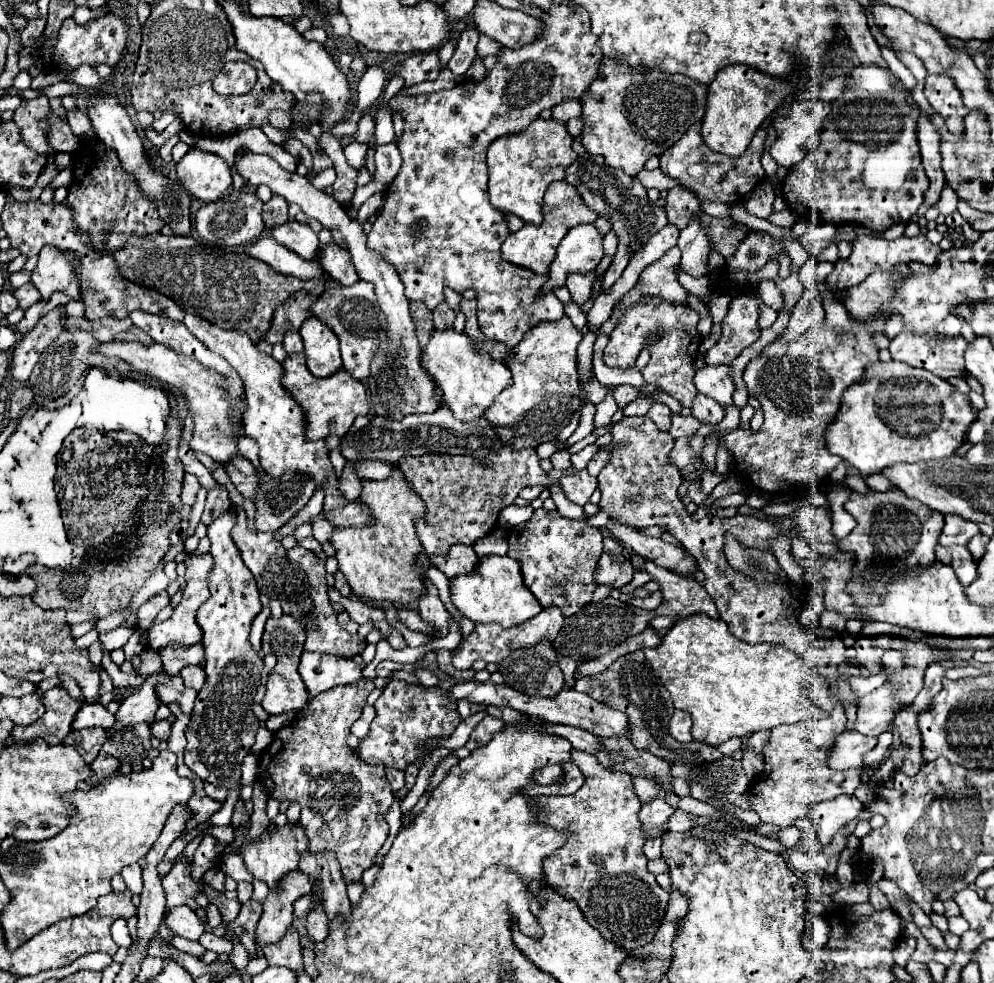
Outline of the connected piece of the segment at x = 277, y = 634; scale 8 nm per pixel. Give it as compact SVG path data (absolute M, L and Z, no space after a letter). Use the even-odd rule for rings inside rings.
M282 614L280 618L270 616L266 620L266 626L264 626L264 640L266 640L264 652L266 652L266 648L270 648L270 654L274 654L278 662L276 662L272 674L266 680L266 696L262 700L262 708L270 714L282 714L282 712L288 712L288 710L306 708L310 696L306 692L304 680L298 674L298 660L304 652L304 640L306 640L304 626L300 622L296 622L290 614Z

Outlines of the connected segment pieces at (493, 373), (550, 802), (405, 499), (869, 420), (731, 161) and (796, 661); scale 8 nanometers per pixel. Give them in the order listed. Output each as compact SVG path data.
M452 328L432 330L430 342L422 350L420 364L424 372L434 380L434 384L442 390L446 406L462 422L480 418L482 412L490 404L494 404L496 396L510 386L510 370L500 360L494 360L488 352L478 350L466 334L458 334Z
M576 748L570 750L570 758L578 764L586 778L584 786L570 796L538 796L536 800L536 816L542 816L542 824L550 824L550 828L556 832L568 834L566 844L542 860L546 882L554 886L562 896L576 900L590 926L600 930L604 938L626 950L638 948L638 944L646 944L654 938L670 898L670 894L660 888L656 878L646 870L648 858L644 854L644 844L648 836L642 832L642 822L638 820L640 798L634 792L630 774L606 772L606 768L602 768L592 754Z
M394 468L386 480L362 480L358 502L370 508L372 522L354 528L334 528L330 544L336 548L338 570L346 576L352 592L362 600L388 600L394 606L414 606L422 592L426 592L420 568L416 566L422 544L412 522L416 516L424 516L424 502L400 468Z
M876 362L866 368L858 384L852 384L842 394L840 410L826 430L826 448L858 468L860 474L868 476L874 472L882 472L882 468L888 468L896 462L930 462L952 456L956 448L960 448L960 444L964 442L966 428L972 420L974 410L968 396L960 394L946 380L934 376L928 370L912 368L904 362Z
M700 122L694 124L694 128L688 128L688 132L668 148L660 156L660 170L668 174L670 178L676 178L678 182L686 184L688 188L696 190L700 200L712 200L712 202L724 202L724 204L738 204L742 202L748 192L752 192L760 182L766 180L766 174L760 166L760 156L764 152L764 140L766 140L766 130L760 128L748 150L740 158L728 158L722 154L714 154L710 148L706 148L702 136L700 136Z
M706 614L680 618L662 636L660 644L656 648L644 648L644 654L652 668L660 674L664 688L670 692L674 708L692 716L692 738L698 742L720 746L734 736L742 738L764 728L772 730L780 724L796 724L800 720L828 716L828 712L812 706L802 694L804 684L812 678L812 670L804 664L804 660L800 660L802 656L792 654L780 644L746 644L730 634L724 620L712 620Z

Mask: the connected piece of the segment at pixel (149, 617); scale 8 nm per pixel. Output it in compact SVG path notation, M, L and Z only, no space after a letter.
M162 590L162 592L154 594L150 600L146 600L146 602L140 606L140 610L138 610L138 618L140 618L140 620L138 620L138 628L140 628L140 630L148 630L148 628L152 626L152 620L156 618L156 614L158 614L162 608L166 608L168 602L170 602L170 596L168 596L166 590Z

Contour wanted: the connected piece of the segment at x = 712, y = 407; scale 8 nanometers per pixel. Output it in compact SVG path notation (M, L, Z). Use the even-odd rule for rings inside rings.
M696 396L690 414L702 424L718 424L724 418L724 408L714 404L714 400L708 400L708 396Z

